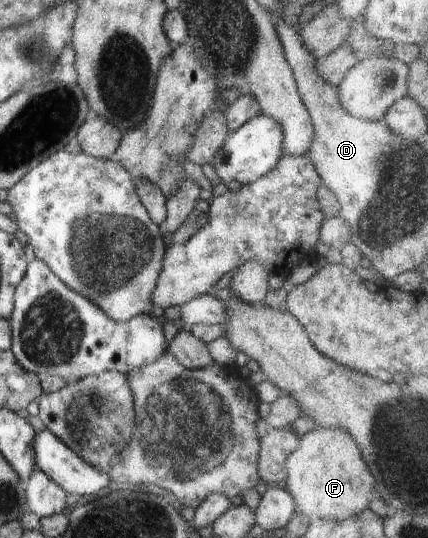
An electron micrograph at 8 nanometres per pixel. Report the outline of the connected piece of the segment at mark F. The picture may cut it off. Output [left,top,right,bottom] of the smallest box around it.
[284,427,374,521]

